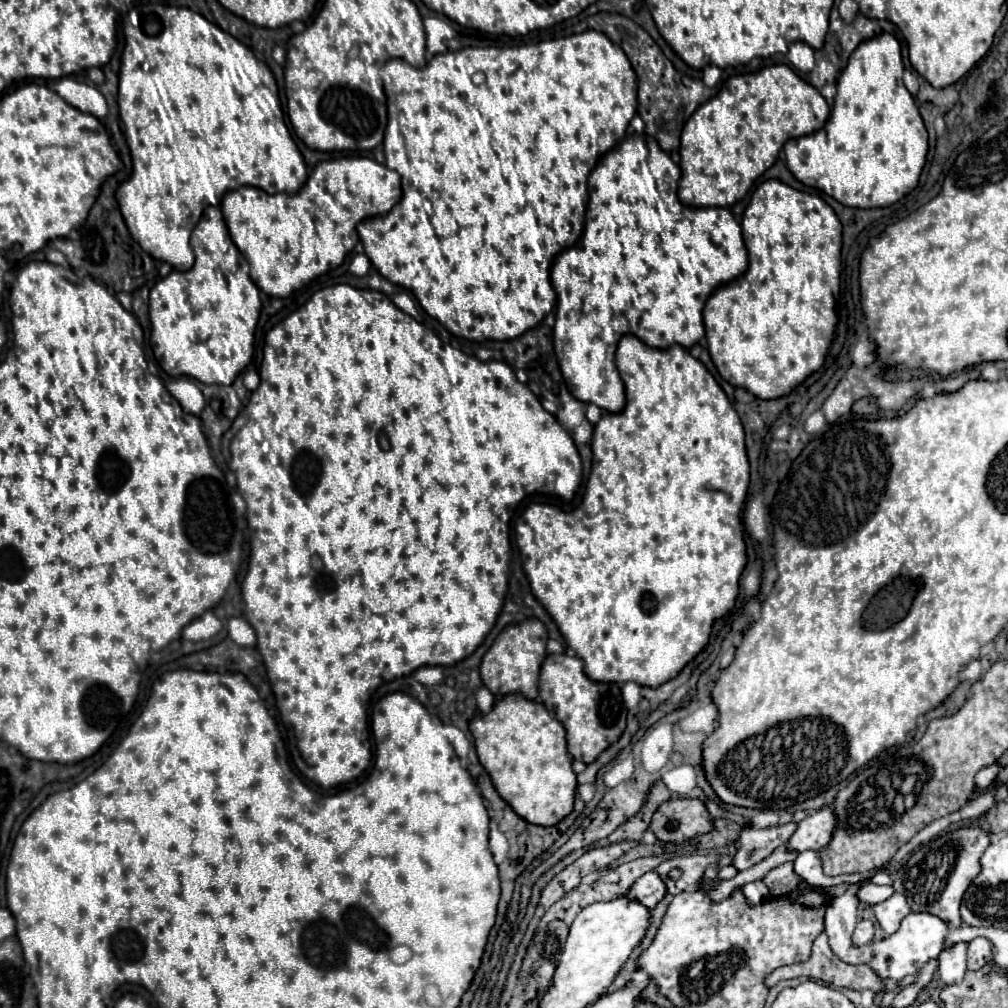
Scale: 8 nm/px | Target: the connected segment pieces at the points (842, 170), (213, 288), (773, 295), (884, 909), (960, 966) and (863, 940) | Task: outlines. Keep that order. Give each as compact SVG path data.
M890 34L862 42L854 50L838 80L838 94L826 126L812 136L784 144L786 164L798 182L818 192L824 190L850 208L892 206L918 186L928 154L928 132L902 82L902 72L900 44Z
M206 208L204 210L204 216L198 224L198 228L192 232L192 250L194 250L194 256L196 256L196 262L194 262L194 268L188 270L188 272L170 272L164 280L160 280L152 290L150 290L150 324L152 324L152 334L150 334L150 346L154 350L154 356L158 360L158 364L162 366L162 370L170 376L190 376L198 382L204 382L204 384L218 384L218 386L230 386L236 376L252 362L252 354L254 354L254 332L256 332L256 324L258 324L258 316L260 316L260 290L258 286L254 286L252 278L250 278L250 266L248 262L242 258L240 250L234 246L230 234L228 234L228 228L226 228L226 222L224 222L224 216L220 212L220 208Z
M766 180L758 186L758 190L752 194L752 202L742 218L742 234L744 234L744 244L748 248L748 270L740 276L738 282L726 284L722 288L716 288L706 306L704 306L704 328L706 328L706 340L708 340L708 350L712 356L712 362L716 364L720 376L730 382L732 386L740 386L746 388L748 392L752 392L756 398L762 400L776 400L782 398L786 394L790 394L796 386L800 386L808 376L812 376L814 372L818 372L828 356L828 348L836 336L836 324L838 324L838 316L836 316L836 296L840 292L840 250L842 250L842 232L840 232L840 220L836 218L834 210L818 196L818 194L808 194L808 192L800 192L794 190L778 180Z
M894 894L892 898L888 898L882 904L872 906L874 914L878 918L878 924L882 926L882 930L886 934L894 934L900 928L900 922L904 920L904 916L910 914L910 906L906 902L906 898L902 898L902 894Z
M958 944L938 956L938 974L944 984L958 984L966 974L966 946Z
M860 920L856 924L856 930L854 930L854 936L852 936L852 942L854 946L862 946L862 944L870 944L874 938L874 924L870 920Z

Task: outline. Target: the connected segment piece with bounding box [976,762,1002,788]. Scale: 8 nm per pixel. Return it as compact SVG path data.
M994 762L994 764L986 766L986 768L982 768L982 770L978 772L978 778L976 778L978 786L980 786L980 788L988 788L988 786L996 780L996 776L998 776L1000 770L1002 770L1002 766L1000 766L998 762Z

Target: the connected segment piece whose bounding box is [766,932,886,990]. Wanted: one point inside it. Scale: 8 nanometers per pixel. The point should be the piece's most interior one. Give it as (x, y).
(824, 965)

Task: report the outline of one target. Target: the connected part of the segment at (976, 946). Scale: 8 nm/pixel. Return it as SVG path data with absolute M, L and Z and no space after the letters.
M974 938L974 942L968 944L968 970L980 970L990 962L992 946L986 942L986 938Z

